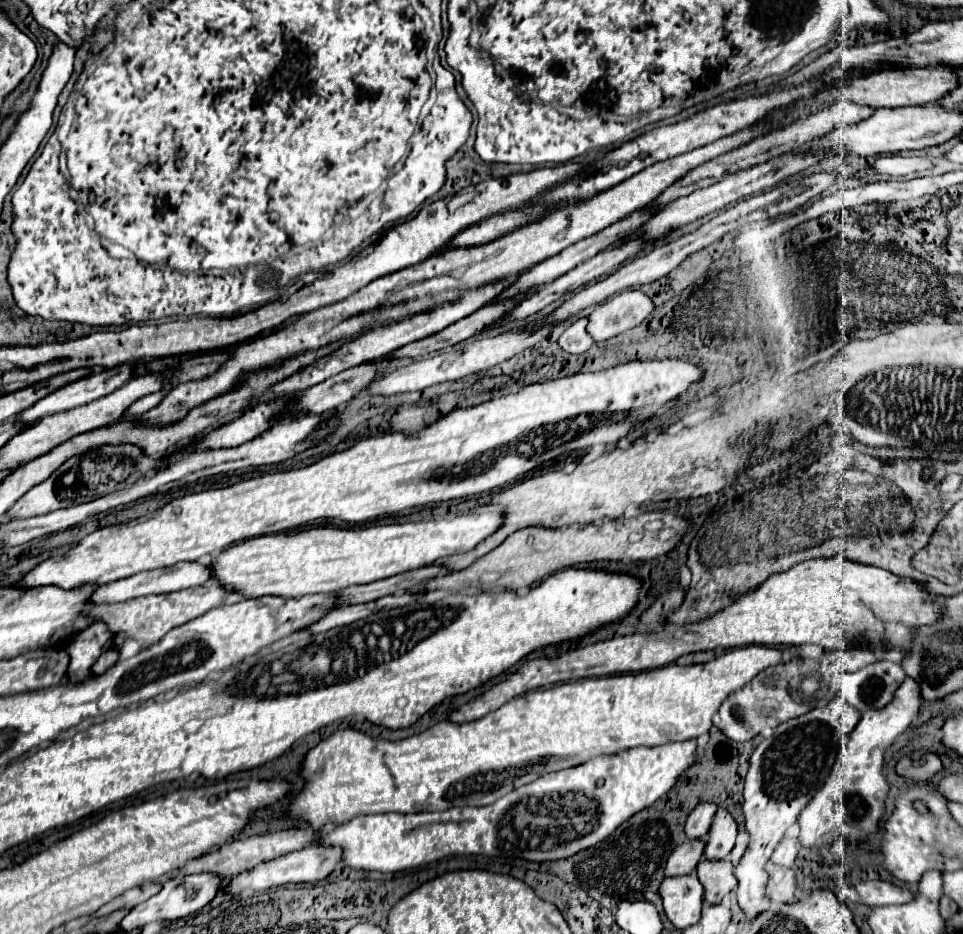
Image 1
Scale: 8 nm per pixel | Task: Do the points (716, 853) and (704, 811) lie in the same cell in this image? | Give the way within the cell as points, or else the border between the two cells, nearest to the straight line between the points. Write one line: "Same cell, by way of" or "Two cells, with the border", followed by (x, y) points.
Two cells, with the border (706, 841), (708, 840), (709, 828), (712, 826), (713, 818), (717, 813), (718, 807)

